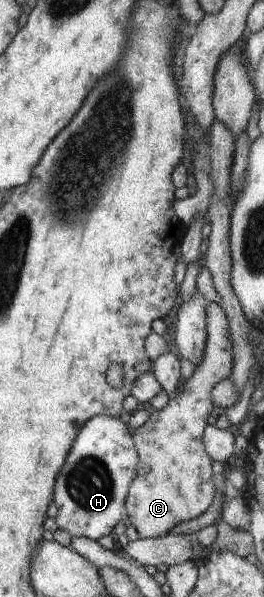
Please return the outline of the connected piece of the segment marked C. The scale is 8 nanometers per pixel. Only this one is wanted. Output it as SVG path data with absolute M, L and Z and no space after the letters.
M208 302L206 325L207 340L202 359L188 378L183 392L169 399L165 409L151 410L149 421L131 435L139 462L125 499L125 514L143 539L169 535L177 524L201 516L211 506L219 488L213 477L214 460L205 450L203 435L209 425L209 416L219 410L211 396L212 388L230 378L234 368L234 348L221 305Z

